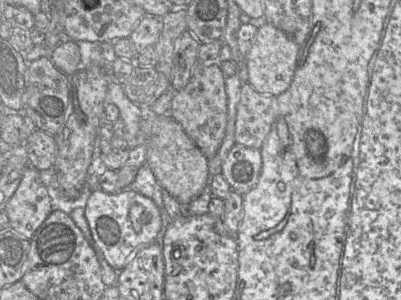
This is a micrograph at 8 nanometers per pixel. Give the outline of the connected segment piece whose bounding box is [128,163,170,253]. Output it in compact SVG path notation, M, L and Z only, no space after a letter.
M147 163L138 170L134 182L128 189L135 190L136 192L152 199L160 209L163 226L155 241L161 245L163 253L163 236L168 224L170 223L170 219L163 201L162 187L158 183L153 171Z

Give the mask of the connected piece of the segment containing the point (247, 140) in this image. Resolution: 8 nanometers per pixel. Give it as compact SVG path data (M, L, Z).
M249 83L241 88L235 122L235 143L261 149L277 112L277 96L257 92Z

